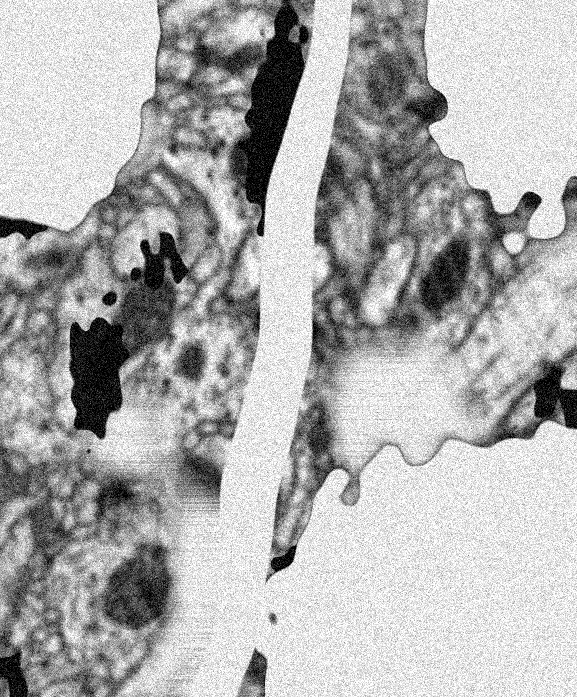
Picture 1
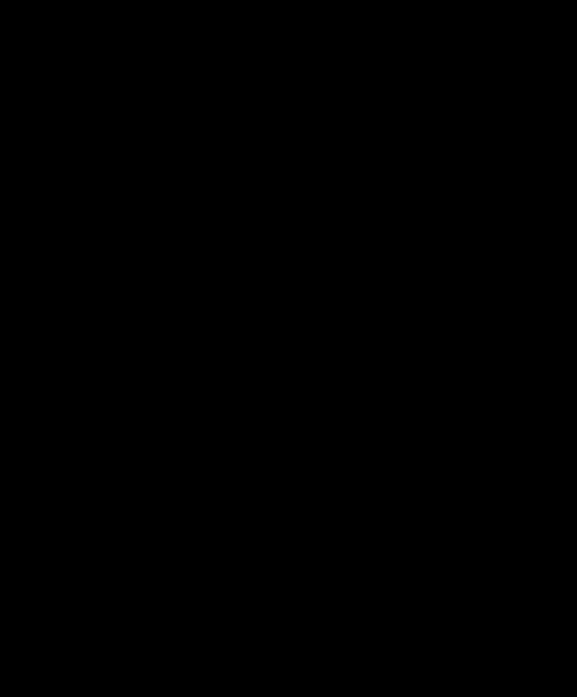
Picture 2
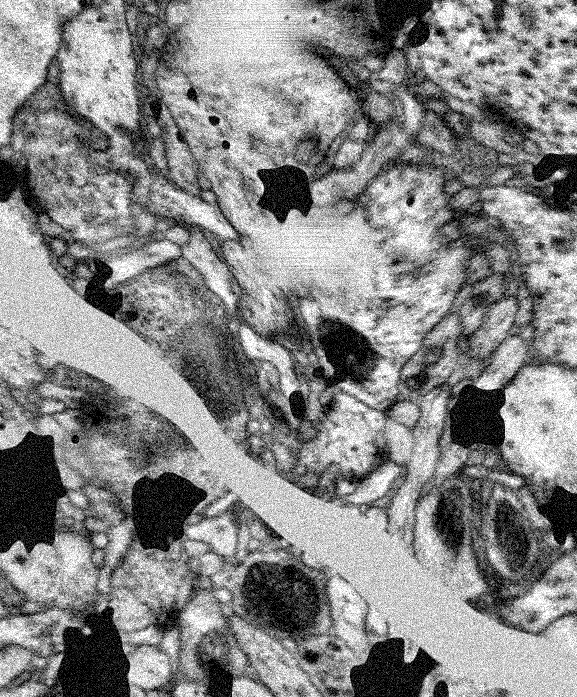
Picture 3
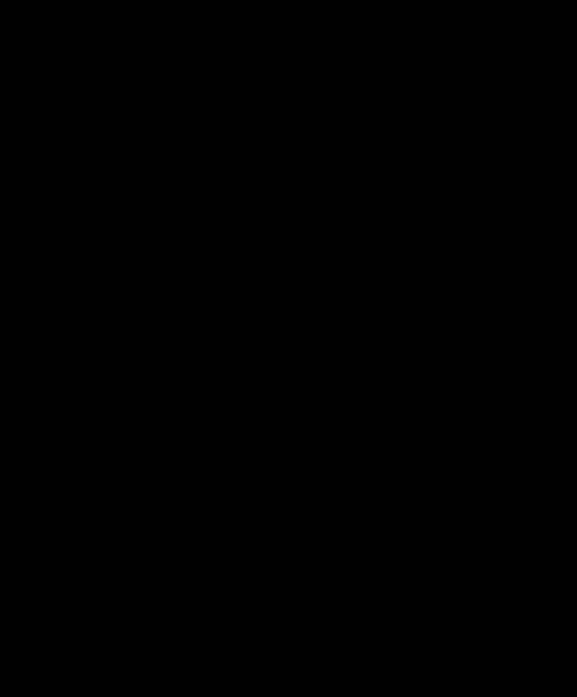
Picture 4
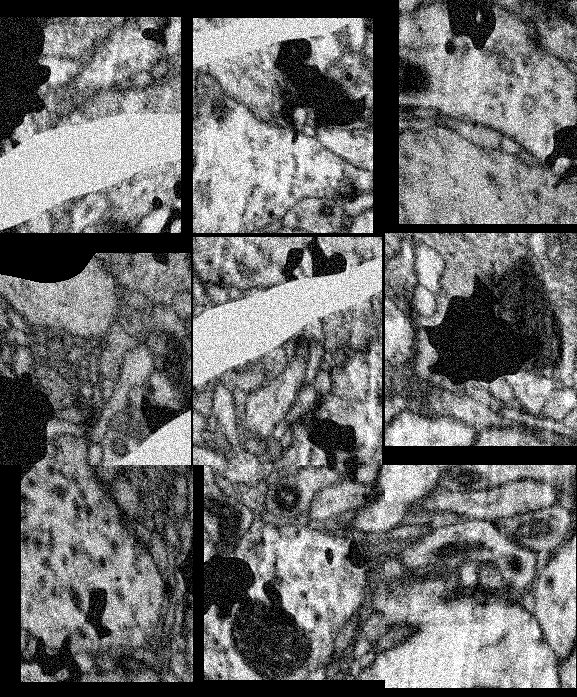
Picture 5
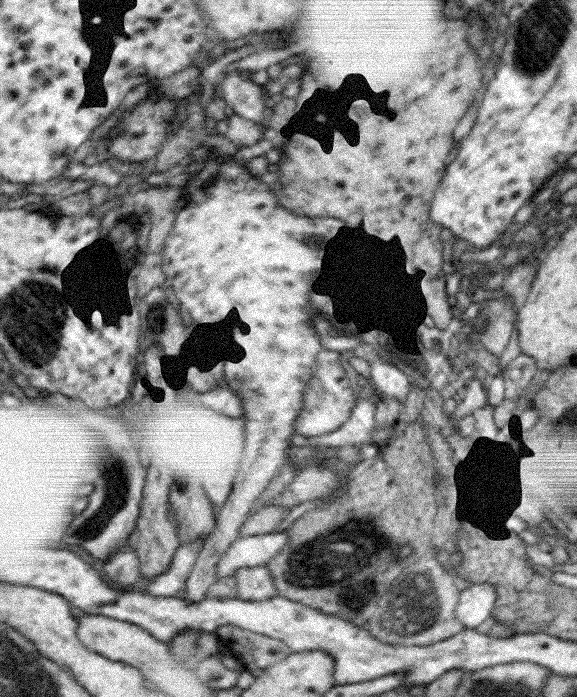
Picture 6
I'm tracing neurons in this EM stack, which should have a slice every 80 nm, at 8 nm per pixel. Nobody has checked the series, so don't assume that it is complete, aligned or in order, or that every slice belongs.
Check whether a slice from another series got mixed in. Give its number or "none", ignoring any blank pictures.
1

